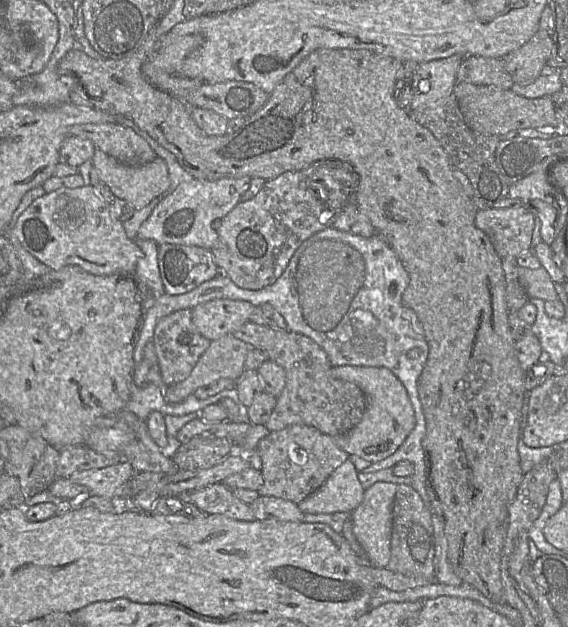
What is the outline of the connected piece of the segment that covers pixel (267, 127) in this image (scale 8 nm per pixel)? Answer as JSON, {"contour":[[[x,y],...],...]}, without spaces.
{"contour":[[[154,27],[141,46],[133,54],[122,59],[93,59],[82,51],[71,50],[59,62],[58,72],[62,76],[72,78],[72,89],[88,100],[94,108],[132,120],[142,131],[148,133],[162,147],[173,153],[180,165],[194,179],[216,180],[225,177],[249,176],[251,178],[260,177],[267,181],[276,179],[285,172],[303,170],[319,160],[342,160],[354,167],[359,175],[356,205],[367,216],[376,234],[386,240],[407,271],[409,283],[402,294],[401,302],[403,306],[415,312],[428,343],[427,361],[418,379],[418,396],[426,419],[426,434],[422,440],[422,447],[425,451],[425,488],[430,499],[432,513],[441,516],[445,523],[448,561],[455,574],[463,582],[472,585],[493,602],[506,603],[500,575],[500,563],[509,523],[509,506],[513,502],[524,476],[520,467],[518,439],[522,405],[525,396],[529,394],[525,388],[526,371],[519,364],[515,353],[515,341],[508,324],[509,311],[505,298],[506,282],[502,269],[502,259],[496,253],[488,236],[475,226],[475,216],[478,209],[454,177],[453,166],[441,143],[429,129],[413,120],[411,115],[401,109],[393,99],[395,79],[402,62],[367,49],[316,49],[284,77],[274,91],[269,94],[263,107],[255,114],[246,117],[244,124],[237,131],[223,136],[212,136],[198,127],[191,115],[191,108],[187,104],[167,92],[157,89],[143,76],[141,66],[157,49],[157,43],[158,38]]]}

